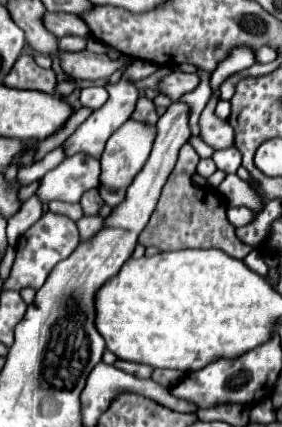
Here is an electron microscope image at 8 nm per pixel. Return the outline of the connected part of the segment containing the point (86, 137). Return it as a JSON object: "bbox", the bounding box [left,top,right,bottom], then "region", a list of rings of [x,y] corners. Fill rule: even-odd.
{"bbox":[62,60,158,158],"region":[[[134,60],[134,62],[124,70],[124,74],[122,74],[122,78],[118,80],[118,84],[106,84],[106,90],[108,90],[110,98],[106,100],[106,104],[104,104],[102,108],[94,110],[94,112],[90,114],[90,118],[88,118],[86,122],[82,122],[82,126],[78,126],[78,130],[62,144],[64,154],[66,154],[66,156],[74,156],[76,152],[84,152],[84,154],[90,154],[90,156],[94,156],[94,158],[100,158],[100,156],[102,156],[102,150],[104,150],[104,146],[106,146],[106,142],[108,142],[108,138],[110,138],[110,136],[132,116],[132,112],[134,112],[134,106],[136,106],[136,102],[138,102],[138,98],[140,98],[140,92],[138,92],[138,88],[134,86],[134,82],[138,82],[138,80],[150,76],[150,74],[156,72],[156,70],[158,70],[158,66],[152,64],[152,62]]]}

